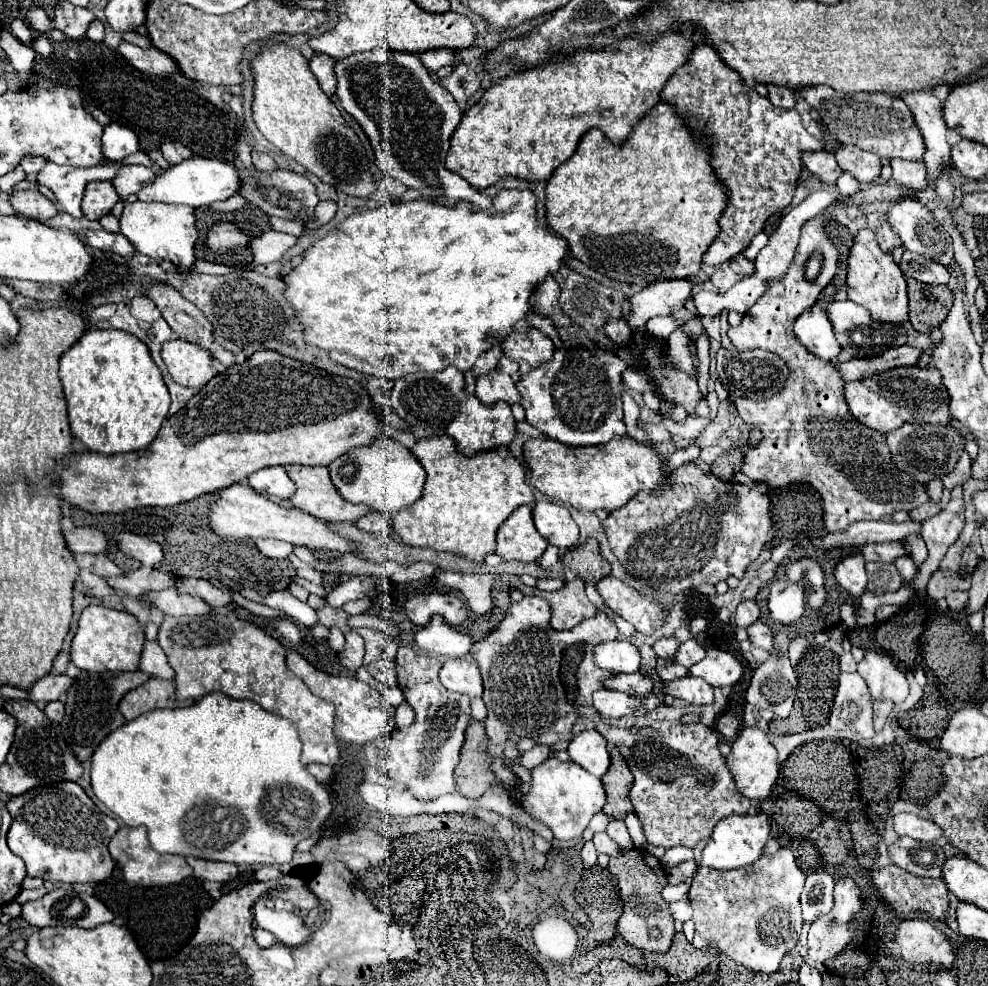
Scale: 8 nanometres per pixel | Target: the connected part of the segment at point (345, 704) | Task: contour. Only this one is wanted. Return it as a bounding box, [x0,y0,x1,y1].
[288,652,388,746]

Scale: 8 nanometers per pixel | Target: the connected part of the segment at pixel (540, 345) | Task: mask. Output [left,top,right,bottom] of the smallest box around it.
[502,330,554,374]

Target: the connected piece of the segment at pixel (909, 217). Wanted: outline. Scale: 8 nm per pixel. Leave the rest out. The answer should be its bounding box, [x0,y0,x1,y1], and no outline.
[886,198,954,266]

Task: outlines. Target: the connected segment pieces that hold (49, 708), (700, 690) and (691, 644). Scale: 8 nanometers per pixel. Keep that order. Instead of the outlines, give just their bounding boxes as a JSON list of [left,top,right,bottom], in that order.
[[44,702,64,722],[660,676,714,704],[676,640,706,668]]

